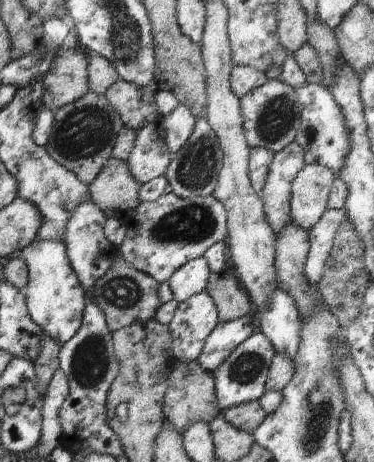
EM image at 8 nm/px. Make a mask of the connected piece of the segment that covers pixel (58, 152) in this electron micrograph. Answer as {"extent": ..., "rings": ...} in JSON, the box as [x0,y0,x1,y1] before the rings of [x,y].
{"extent":[45,90,124,186],"rings":[[[91,90],[76,101],[53,111],[54,123],[45,150],[53,160],[68,171],[74,172],[80,181],[89,186],[112,157],[115,140],[124,127],[121,117],[104,94],[100,95]]]}

